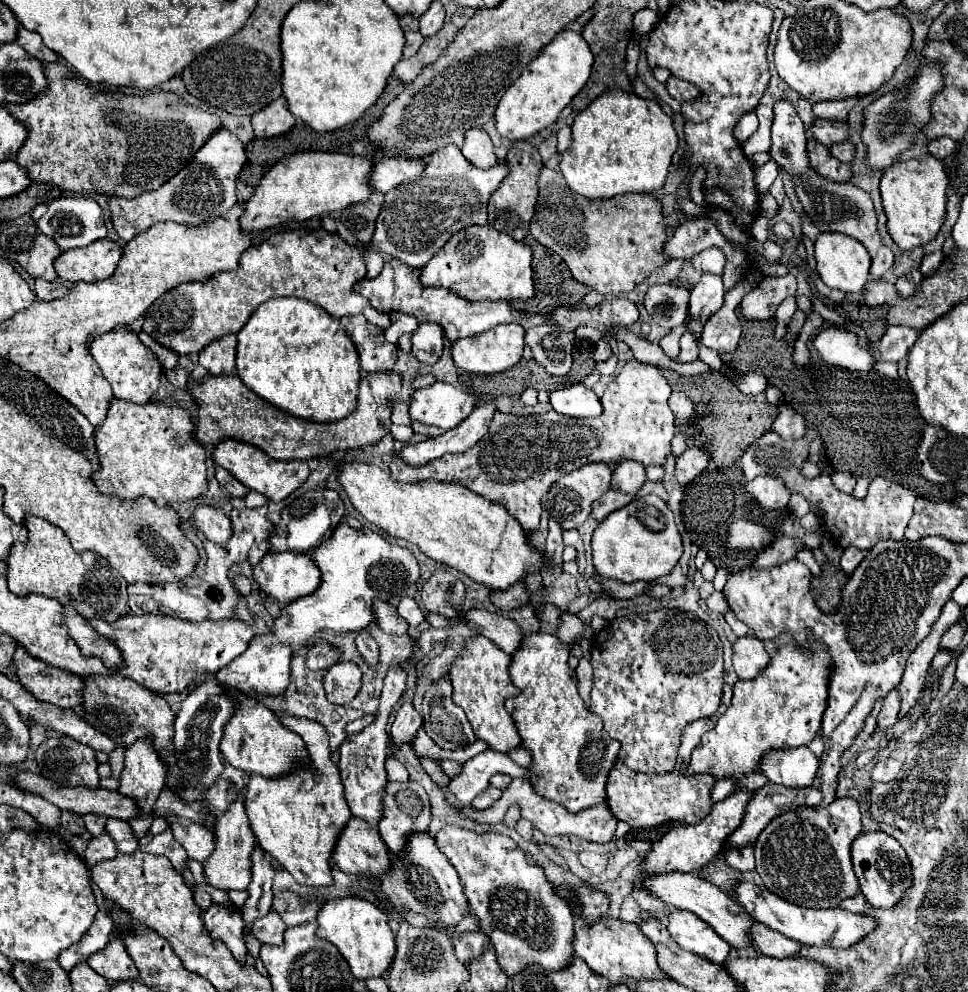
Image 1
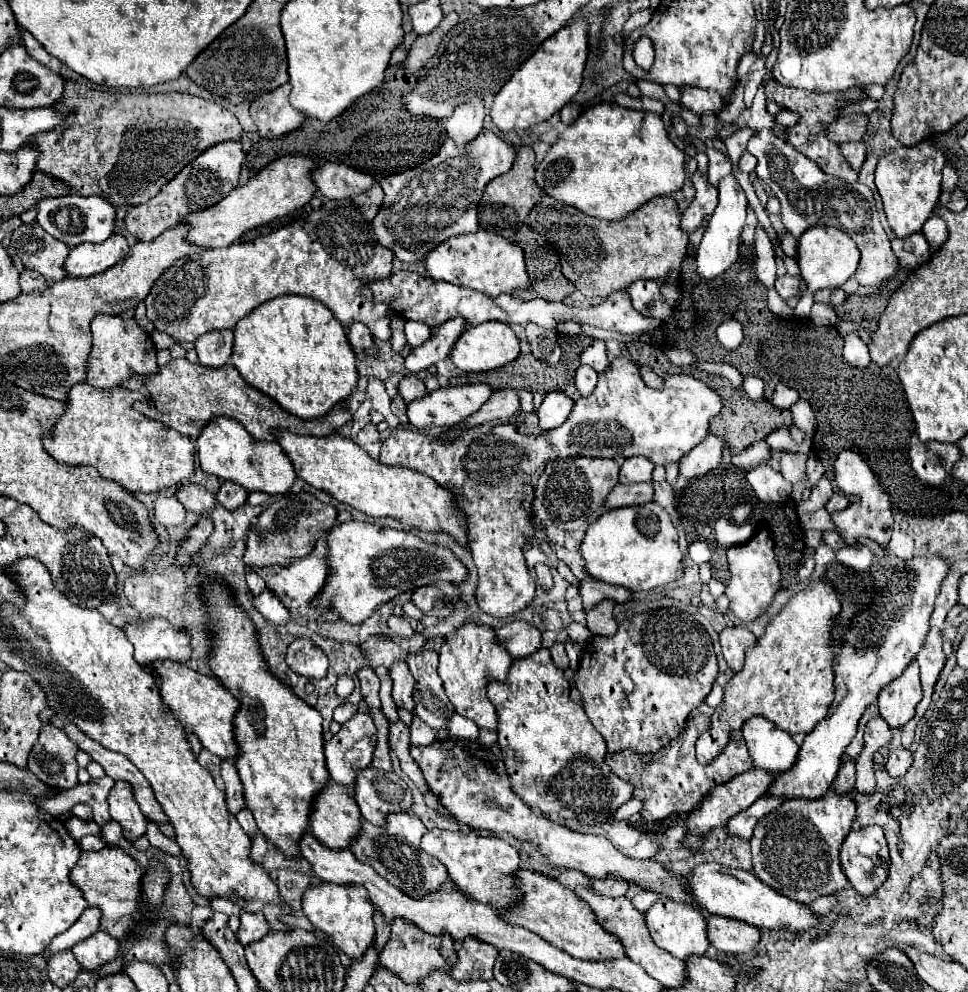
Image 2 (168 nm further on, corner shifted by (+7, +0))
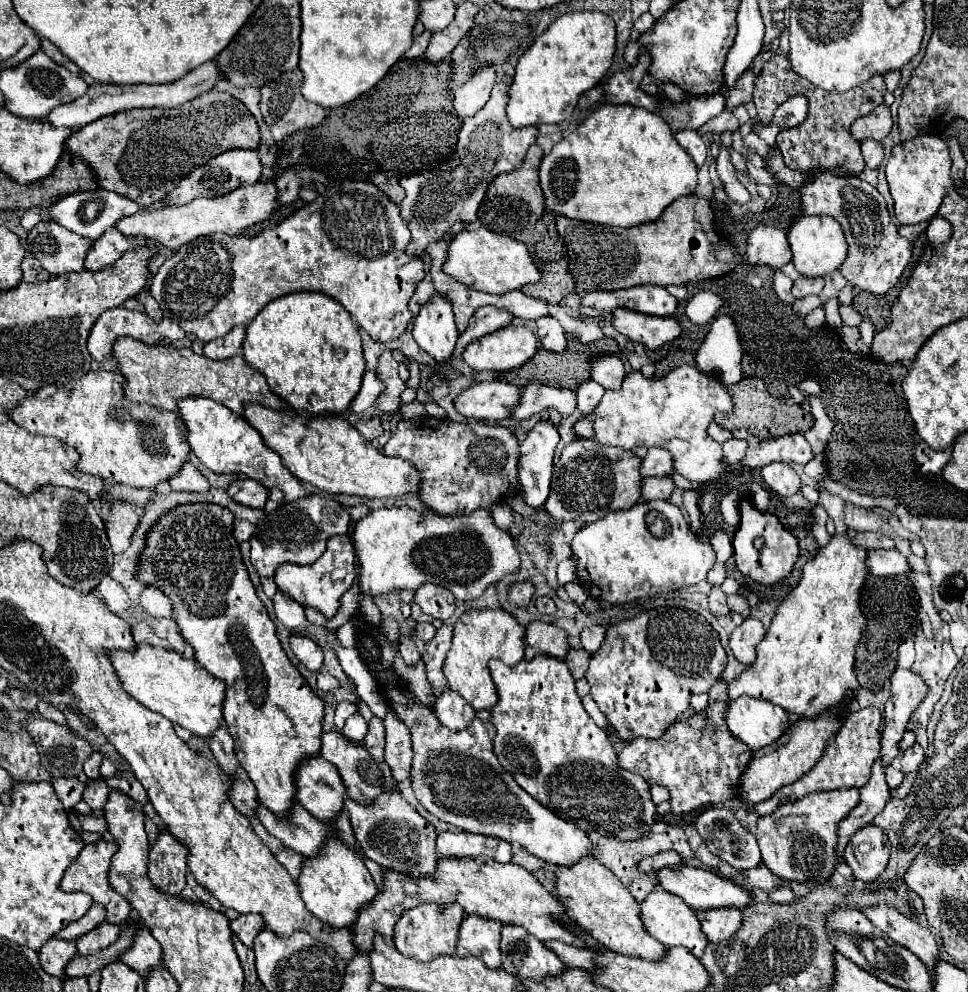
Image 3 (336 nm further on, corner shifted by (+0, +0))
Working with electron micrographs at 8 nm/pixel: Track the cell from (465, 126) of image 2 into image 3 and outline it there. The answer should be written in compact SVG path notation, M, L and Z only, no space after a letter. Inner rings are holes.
M481 65L467 83L457 87L455 95L455 111L459 117L469 117L475 115L489 99L491 87L495 83L495 67L493 65Z

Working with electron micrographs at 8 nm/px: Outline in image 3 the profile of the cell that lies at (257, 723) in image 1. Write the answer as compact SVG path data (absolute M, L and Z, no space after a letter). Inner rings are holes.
M137 643L133 651L115 649L109 653L109 659L111 659L115 673L123 685L123 691L129 693L131 697L135 697L145 707L149 707L151 711L161 713L171 723L179 723L181 727L189 729L193 735L201 735L201 737L213 735L213 731L223 723L221 711L223 711L223 699L225 699L225 683L215 679L213 675L209 675L197 661L185 659L181 653L177 653L173 649L155 647L149 643Z

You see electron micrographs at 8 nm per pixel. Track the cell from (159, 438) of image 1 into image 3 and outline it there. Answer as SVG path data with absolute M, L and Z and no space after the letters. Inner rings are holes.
M95 369L83 375L81 379L73 383L61 383L61 385L49 385L39 387L33 391L33 397L23 399L17 403L17 407L9 409L9 419L13 417L15 423L29 433L37 435L53 435L65 441L67 445L75 447L79 453L77 469L101 479L107 479L109 483L123 483L129 487L145 487L153 489L159 481L165 481L181 469L181 465L189 457L189 443L187 435L181 429L181 421L177 419L177 413L173 411L157 411L155 407L149 407L147 403L133 403L125 399L123 393L125 377L115 371Z

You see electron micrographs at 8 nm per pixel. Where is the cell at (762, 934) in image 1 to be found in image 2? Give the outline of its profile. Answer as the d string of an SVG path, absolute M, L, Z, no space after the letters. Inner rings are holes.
M712 915L708 919L710 943L724 953L750 953L760 943L760 929L738 919Z

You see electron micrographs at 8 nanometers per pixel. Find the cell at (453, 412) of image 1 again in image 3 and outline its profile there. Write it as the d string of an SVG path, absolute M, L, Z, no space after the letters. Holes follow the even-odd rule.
M475 383L465 389L457 399L455 407L461 415L473 417L479 421L503 421L513 413L513 405L521 401L521 389L505 383Z

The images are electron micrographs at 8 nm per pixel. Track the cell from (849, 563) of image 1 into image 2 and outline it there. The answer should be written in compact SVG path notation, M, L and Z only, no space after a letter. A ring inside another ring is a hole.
M854 545L836 551L836 559L854 571L868 571L874 563L874 553L866 545Z

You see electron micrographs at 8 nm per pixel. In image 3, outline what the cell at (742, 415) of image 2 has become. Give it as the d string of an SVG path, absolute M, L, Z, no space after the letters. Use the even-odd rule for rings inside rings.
M759 377L741 379L733 387L727 387L727 391L735 403L733 411L727 415L715 415L715 419L713 419L723 429L729 429L729 431L731 429L747 429L757 439L769 439L769 437L779 437L779 435L787 435L787 433L805 433L813 427L813 417L809 413L803 413L801 405L793 403L789 397L781 399L781 397L771 395Z

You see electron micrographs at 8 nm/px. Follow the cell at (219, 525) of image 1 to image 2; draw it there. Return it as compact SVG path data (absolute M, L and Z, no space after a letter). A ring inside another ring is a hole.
M192 483L182 485L182 487L178 489L176 497L178 497L178 501L180 501L188 511L198 513L198 515L206 515L208 511L214 509L214 503L216 503L216 499L214 499L214 495L212 495L210 491L206 491L206 489L200 487L200 485L192 485Z

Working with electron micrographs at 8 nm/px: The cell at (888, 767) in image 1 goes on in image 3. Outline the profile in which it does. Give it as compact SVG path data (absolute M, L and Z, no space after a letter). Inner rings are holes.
M915 743L915 745L909 747L909 749L905 749L905 751L903 751L903 757L901 757L903 773L911 773L911 771L915 771L915 769L921 765L923 759L925 759L925 753L923 753L923 749L921 749L919 743Z

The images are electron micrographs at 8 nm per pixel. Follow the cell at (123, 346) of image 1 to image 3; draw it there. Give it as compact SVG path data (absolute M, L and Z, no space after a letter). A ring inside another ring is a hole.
M113 307L113 309L101 313L97 317L97 321L93 323L93 327L91 327L91 335L89 335L89 341L87 341L87 349L89 349L91 357L97 359L97 361L103 361L105 357L109 357L113 353L111 351L113 341L117 337L121 337L121 335L129 335L133 339L141 339L143 343L159 343L161 339L181 339L181 337L185 337L185 331L175 321L171 321L169 317L163 317L161 323L155 323L147 313L129 311L125 307L117 307L117 309Z

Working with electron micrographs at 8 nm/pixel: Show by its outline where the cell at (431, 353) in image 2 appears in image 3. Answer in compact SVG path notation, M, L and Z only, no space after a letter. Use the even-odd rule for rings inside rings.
M481 307L475 311L475 315L471 317L465 333L459 335L453 357L459 357L463 353L463 349L471 343L481 339L483 335L489 335L501 327L507 327L513 321L513 315L505 309L497 309L497 307Z

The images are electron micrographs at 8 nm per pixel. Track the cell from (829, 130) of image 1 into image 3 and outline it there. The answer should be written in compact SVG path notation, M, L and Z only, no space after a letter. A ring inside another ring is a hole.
M879 105L879 107L875 107L875 111L871 111L865 117L859 117L851 125L851 135L855 139L859 139L859 141L865 141L865 139L881 141L883 137L889 135L891 125L893 125L893 117L891 117L889 107L887 105Z

